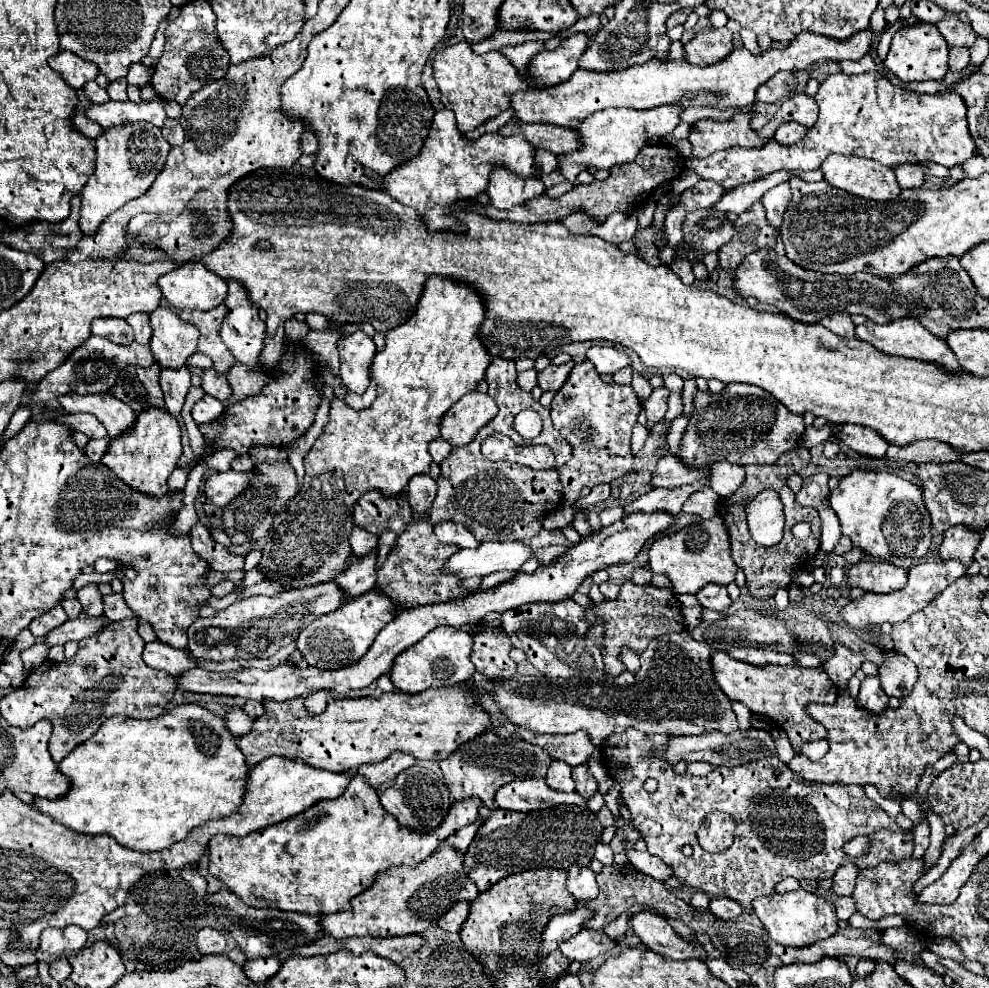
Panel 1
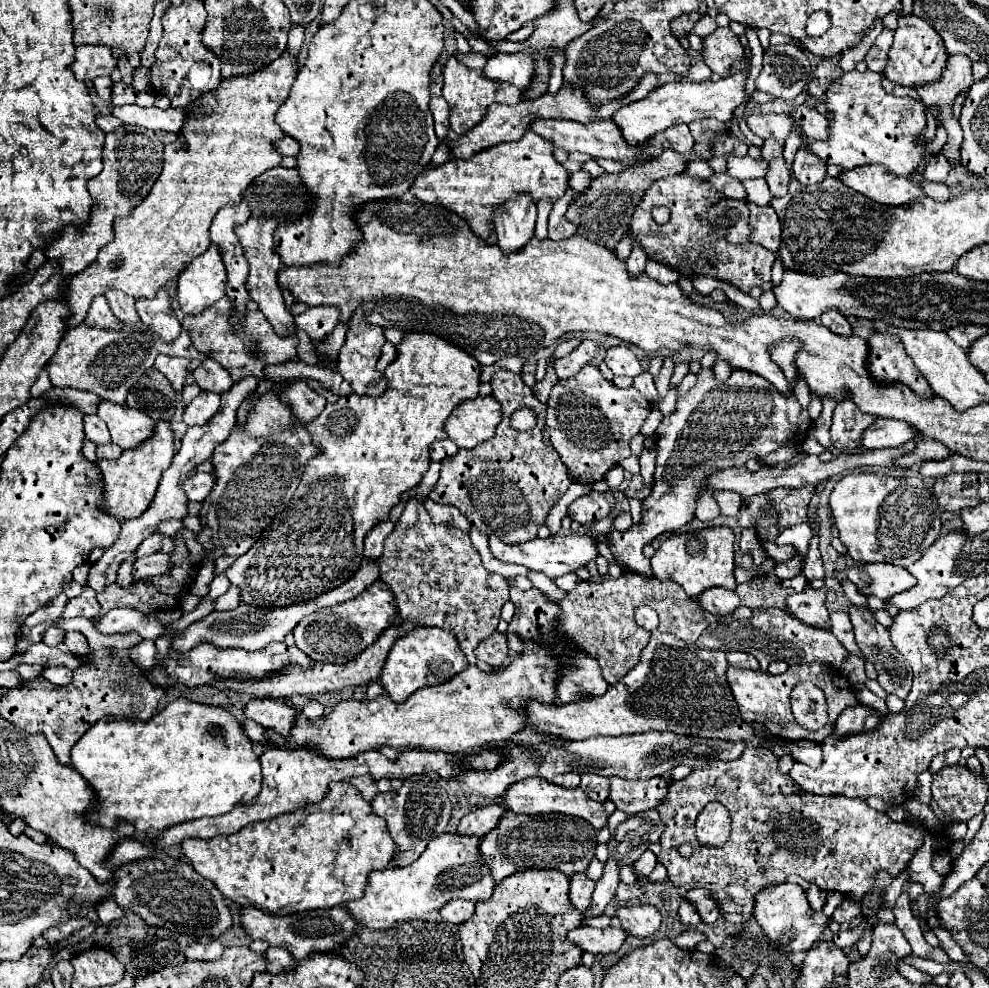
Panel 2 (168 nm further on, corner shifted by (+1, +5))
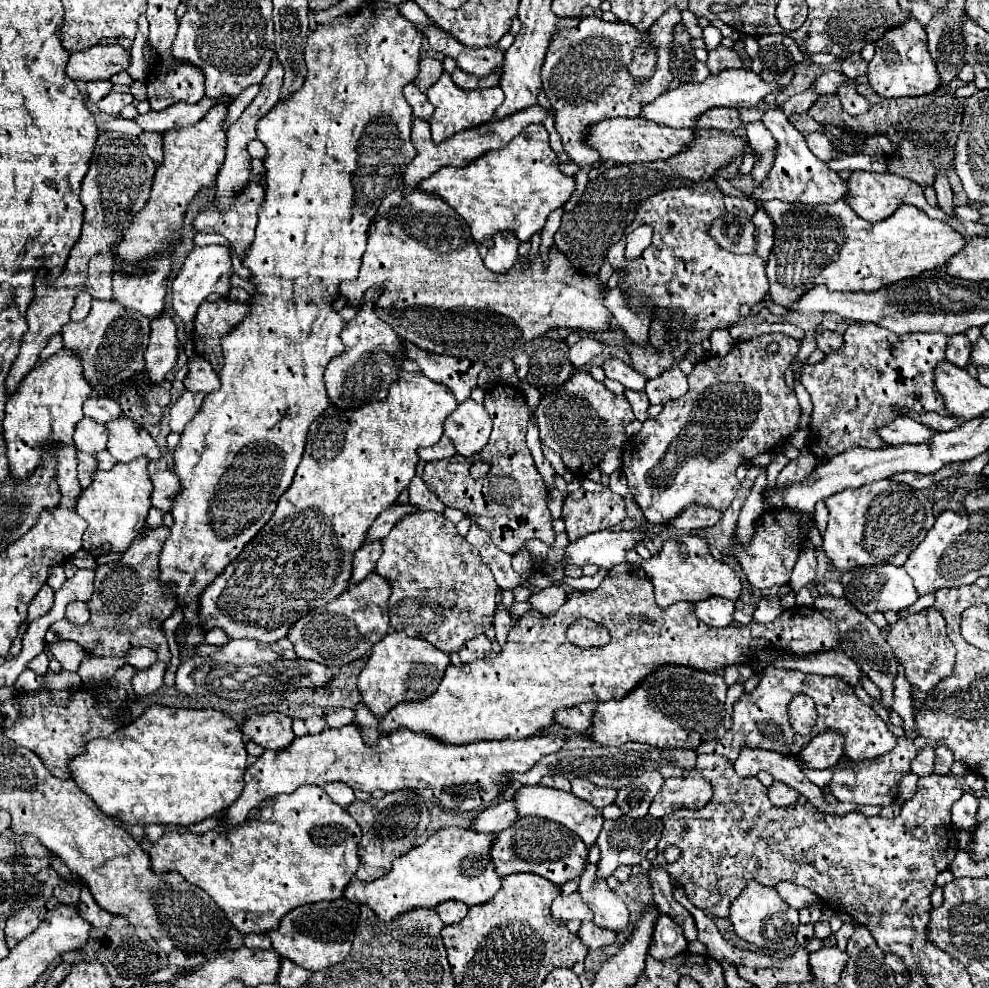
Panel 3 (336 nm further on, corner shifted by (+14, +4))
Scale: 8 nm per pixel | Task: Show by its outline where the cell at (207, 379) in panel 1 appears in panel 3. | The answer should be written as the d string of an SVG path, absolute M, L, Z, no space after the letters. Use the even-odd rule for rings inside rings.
M196 356L188 362L188 374L184 378L184 386L190 392L214 392L220 388L220 378L214 372L214 368L210 366L210 362L206 362L204 358Z

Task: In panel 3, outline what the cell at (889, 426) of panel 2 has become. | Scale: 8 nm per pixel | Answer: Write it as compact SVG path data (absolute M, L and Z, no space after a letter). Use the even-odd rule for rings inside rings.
M898 416L894 422L878 430L880 438L890 444L890 446L900 446L900 444L922 444L928 442L936 430L924 426L922 422L916 422L910 416Z

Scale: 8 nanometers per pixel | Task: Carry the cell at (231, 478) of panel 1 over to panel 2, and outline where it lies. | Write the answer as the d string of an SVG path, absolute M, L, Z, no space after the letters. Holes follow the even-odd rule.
M195 473L189 479L185 479L183 489L189 501L203 501L207 493L215 487L215 475L213 473Z

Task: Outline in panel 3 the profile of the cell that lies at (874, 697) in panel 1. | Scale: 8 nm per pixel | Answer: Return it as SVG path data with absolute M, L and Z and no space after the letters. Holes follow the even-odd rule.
M828 730L826 734L818 734L816 738L812 738L796 758L806 768L824 770L824 768L834 766L840 760L842 748L844 748L842 734Z

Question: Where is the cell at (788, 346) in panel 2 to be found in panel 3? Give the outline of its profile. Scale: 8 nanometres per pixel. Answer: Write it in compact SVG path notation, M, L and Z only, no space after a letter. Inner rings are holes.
M762 334L746 342L736 342L726 356L700 360L688 376L690 390L682 398L666 402L664 410L654 420L648 418L642 424L642 430L626 440L626 446L622 448L622 474L626 476L628 490L646 522L668 522L694 502L724 512L740 488L740 482L734 476L738 464L786 444L786 438L800 422L800 404L794 390L790 390L784 380L786 368L796 358L798 348L800 342L786 334ZM770 342L780 344L778 354L774 356L766 354L766 346Z

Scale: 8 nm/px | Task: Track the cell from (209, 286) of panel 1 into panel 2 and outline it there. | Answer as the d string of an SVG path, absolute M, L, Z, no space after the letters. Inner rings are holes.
M209 245L209 249L203 255L197 255L181 273L177 279L177 301L179 307L183 309L185 315L197 315L215 301L219 301L225 295L225 285L227 285L227 275L225 267L219 255L219 249L215 245Z

